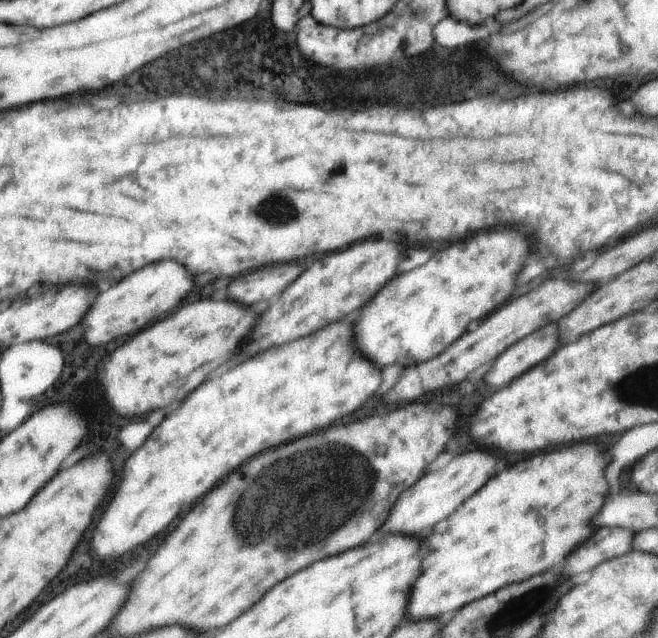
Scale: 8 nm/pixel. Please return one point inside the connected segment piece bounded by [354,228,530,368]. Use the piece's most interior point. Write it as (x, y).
(415, 317)

